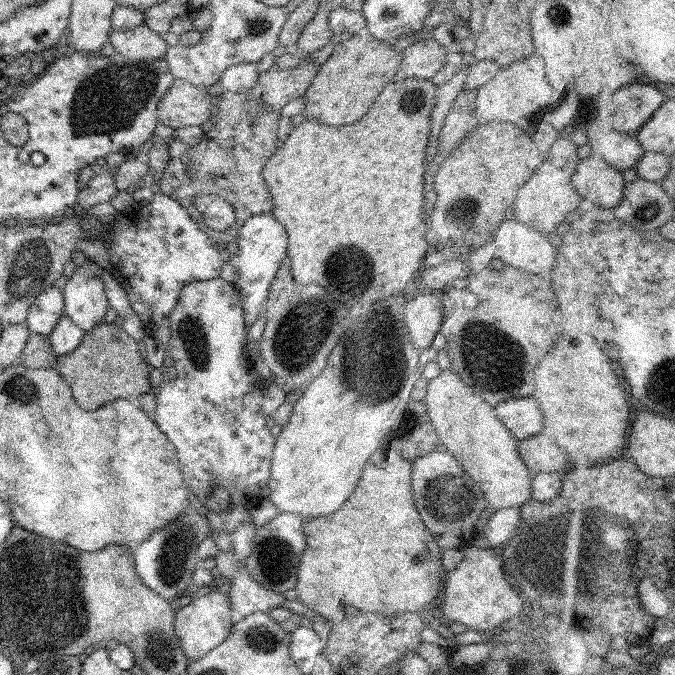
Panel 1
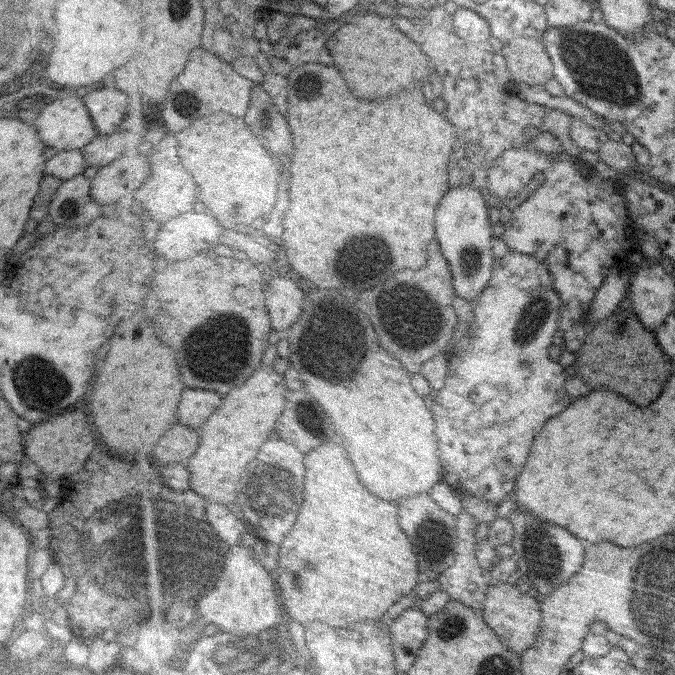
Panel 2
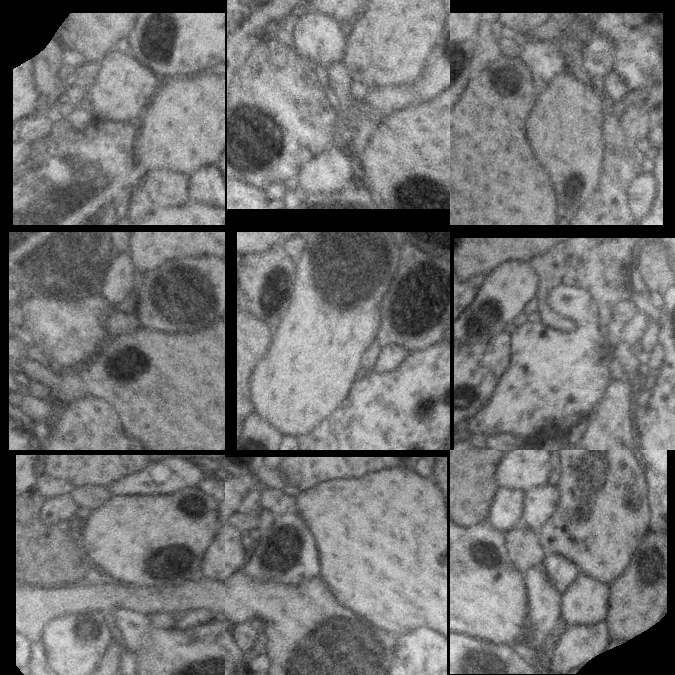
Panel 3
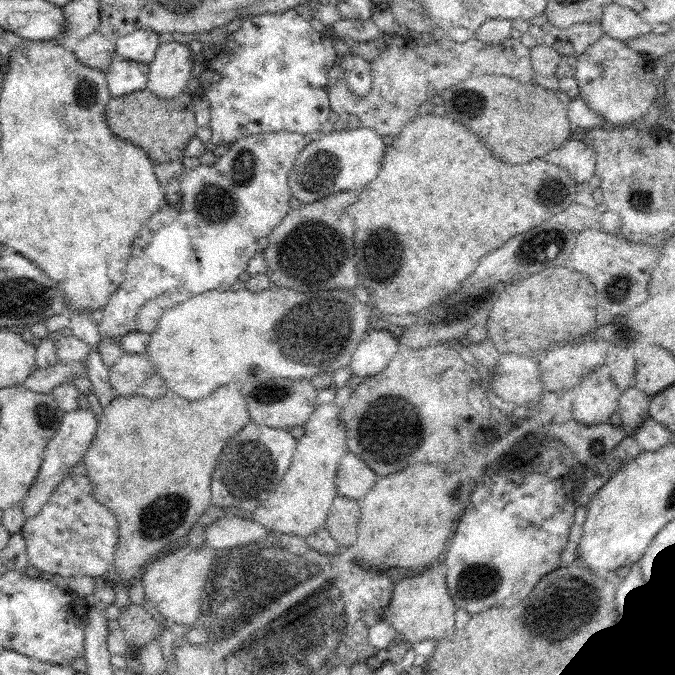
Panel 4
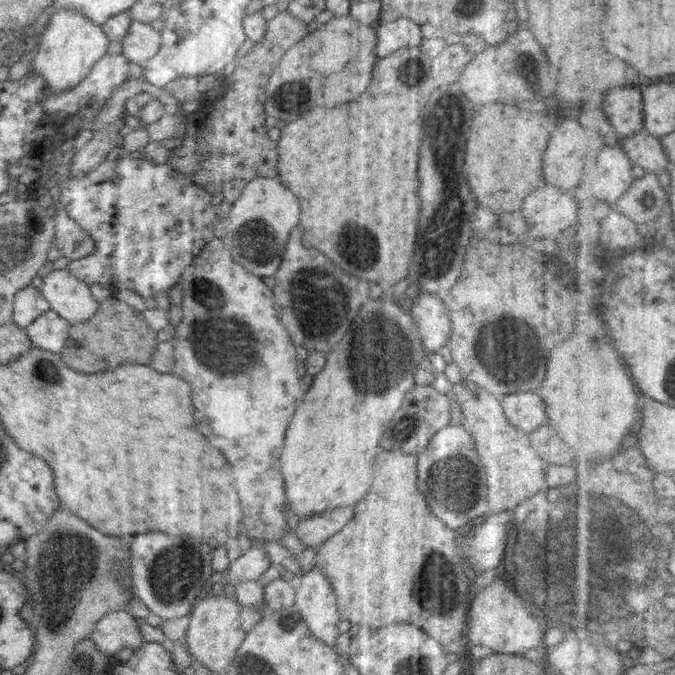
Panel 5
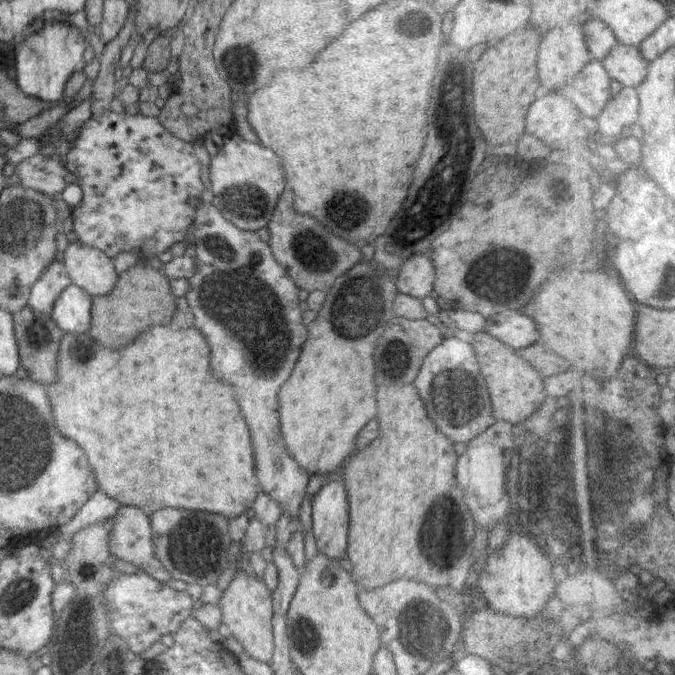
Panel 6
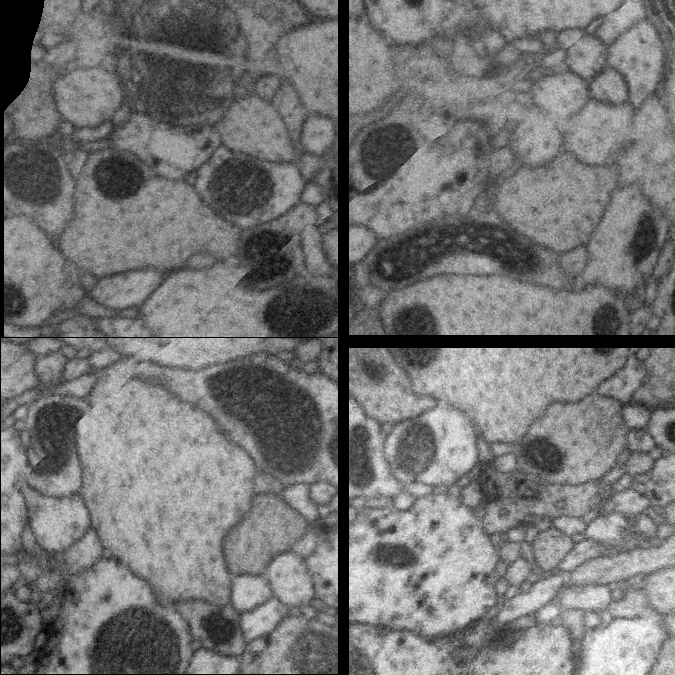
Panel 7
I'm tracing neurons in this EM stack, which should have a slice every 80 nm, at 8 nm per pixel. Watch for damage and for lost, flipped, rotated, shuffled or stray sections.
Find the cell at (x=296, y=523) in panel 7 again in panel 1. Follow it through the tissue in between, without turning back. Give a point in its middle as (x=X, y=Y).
(x=110, y=364)

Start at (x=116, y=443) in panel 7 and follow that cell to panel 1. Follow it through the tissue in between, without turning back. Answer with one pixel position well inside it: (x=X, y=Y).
(x=100, y=480)

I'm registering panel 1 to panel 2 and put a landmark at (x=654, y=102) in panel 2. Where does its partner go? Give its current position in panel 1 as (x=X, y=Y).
(x=59, y=131)

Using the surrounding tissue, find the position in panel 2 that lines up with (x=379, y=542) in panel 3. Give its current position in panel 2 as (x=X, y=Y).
(x=603, y=481)

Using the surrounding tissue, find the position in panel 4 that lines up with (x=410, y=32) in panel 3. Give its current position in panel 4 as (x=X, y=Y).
(x=542, y=291)

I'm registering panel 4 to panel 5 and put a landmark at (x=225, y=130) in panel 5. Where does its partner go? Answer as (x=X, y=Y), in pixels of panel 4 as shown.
(x=397, y=75)

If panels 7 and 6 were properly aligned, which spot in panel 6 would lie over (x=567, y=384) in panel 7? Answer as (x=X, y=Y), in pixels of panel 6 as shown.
(x=343, y=57)

